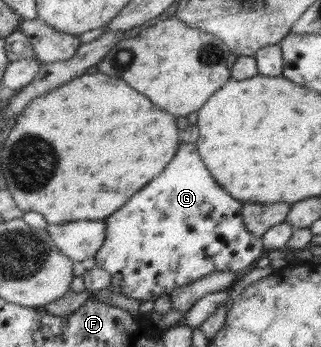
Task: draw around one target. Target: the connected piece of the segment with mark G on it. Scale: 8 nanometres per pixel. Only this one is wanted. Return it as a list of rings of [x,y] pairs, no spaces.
[[[181,142],[172,163],[137,191],[119,211],[106,217],[106,241],[95,255],[96,265],[110,272],[114,287],[140,302],[169,295],[173,289],[192,283],[214,271],[246,269],[266,254],[264,242],[254,236],[242,218],[243,203],[218,185],[204,165],[195,142]]]

